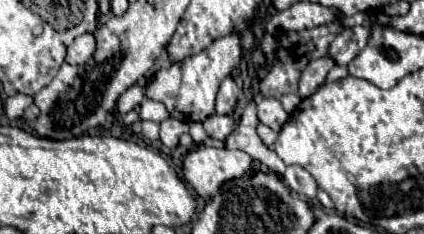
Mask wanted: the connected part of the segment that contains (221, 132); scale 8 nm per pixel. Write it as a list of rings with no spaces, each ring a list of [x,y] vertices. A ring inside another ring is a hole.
[[[214,114],[214,116],[218,116],[218,118],[214,118],[214,138],[220,140],[220,142],[224,142],[226,136],[236,126],[236,118],[232,118],[232,116],[220,116],[220,114]]]

